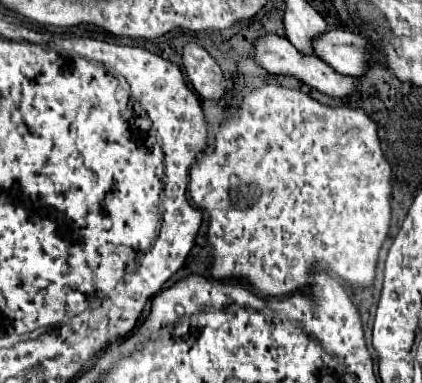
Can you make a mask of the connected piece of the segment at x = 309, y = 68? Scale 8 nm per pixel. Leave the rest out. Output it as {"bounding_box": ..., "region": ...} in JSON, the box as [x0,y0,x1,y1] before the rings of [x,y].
{"bounding_box":[254,33,358,97],"region":[[[268,33],[268,35],[264,35],[264,37],[260,37],[256,41],[256,45],[254,45],[254,59],[268,73],[290,73],[290,75],[296,75],[308,87],[318,89],[320,93],[330,95],[330,97],[348,97],[348,95],[354,95],[358,91],[358,79],[336,73],[328,63],[324,63],[318,57],[302,55],[300,51],[296,51],[296,47],[288,39],[272,35],[272,33]]]}

